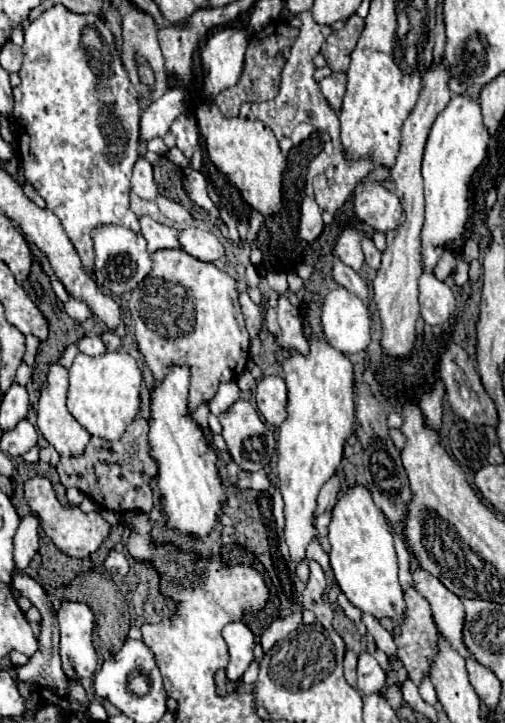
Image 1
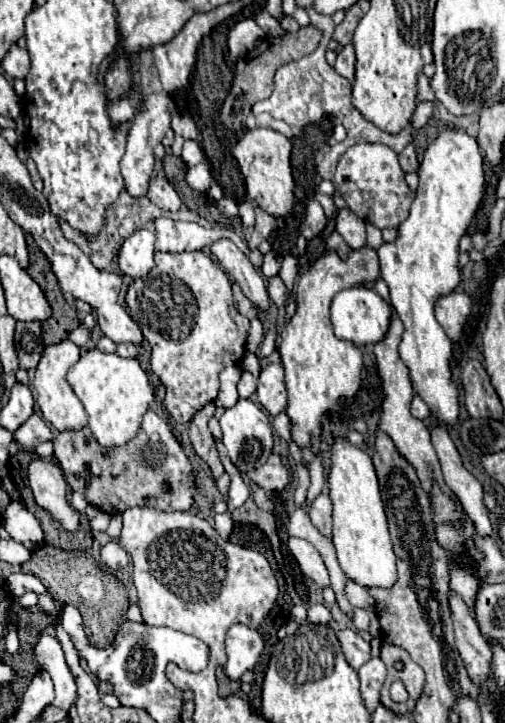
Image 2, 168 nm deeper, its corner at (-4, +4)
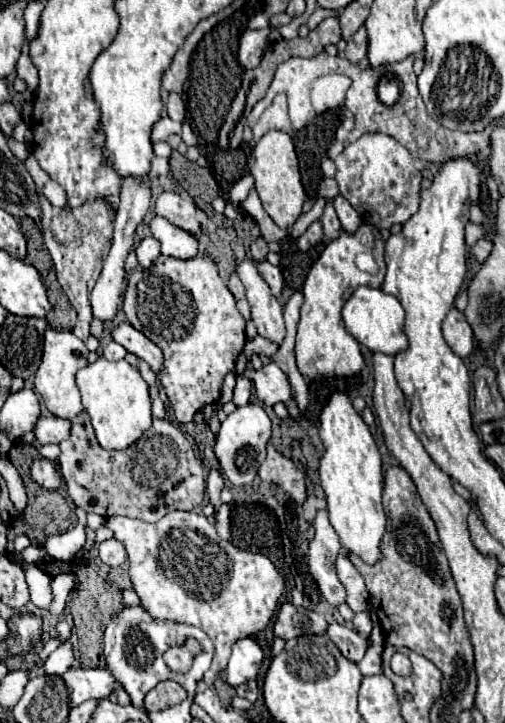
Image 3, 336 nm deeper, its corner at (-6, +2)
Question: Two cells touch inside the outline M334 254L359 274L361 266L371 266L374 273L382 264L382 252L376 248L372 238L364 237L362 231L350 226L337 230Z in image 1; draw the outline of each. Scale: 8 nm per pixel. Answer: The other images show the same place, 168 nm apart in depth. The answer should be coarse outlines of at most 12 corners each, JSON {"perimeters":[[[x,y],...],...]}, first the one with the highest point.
{"perimeters":[[[337,230],[334,254],[359,274],[365,268],[362,231]],[[362,238],[365,266],[376,272],[382,264],[382,252],[372,238]]]}

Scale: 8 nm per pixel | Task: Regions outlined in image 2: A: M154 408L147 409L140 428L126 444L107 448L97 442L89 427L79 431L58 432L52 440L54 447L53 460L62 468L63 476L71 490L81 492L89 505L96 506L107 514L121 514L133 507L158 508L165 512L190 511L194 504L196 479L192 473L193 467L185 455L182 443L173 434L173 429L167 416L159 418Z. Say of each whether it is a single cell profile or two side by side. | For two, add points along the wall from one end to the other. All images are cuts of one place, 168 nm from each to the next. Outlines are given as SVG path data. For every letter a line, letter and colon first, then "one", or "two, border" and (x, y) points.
A: one

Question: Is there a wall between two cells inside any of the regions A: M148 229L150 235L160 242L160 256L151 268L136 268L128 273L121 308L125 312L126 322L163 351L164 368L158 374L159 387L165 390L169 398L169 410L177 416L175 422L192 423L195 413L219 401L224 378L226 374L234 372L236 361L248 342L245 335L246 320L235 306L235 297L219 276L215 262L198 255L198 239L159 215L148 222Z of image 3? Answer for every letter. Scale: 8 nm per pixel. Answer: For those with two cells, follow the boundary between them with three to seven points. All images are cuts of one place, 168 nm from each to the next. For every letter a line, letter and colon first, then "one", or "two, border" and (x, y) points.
A: two, border (160, 255), (168, 255), (179, 259), (189, 259), (198, 255)

